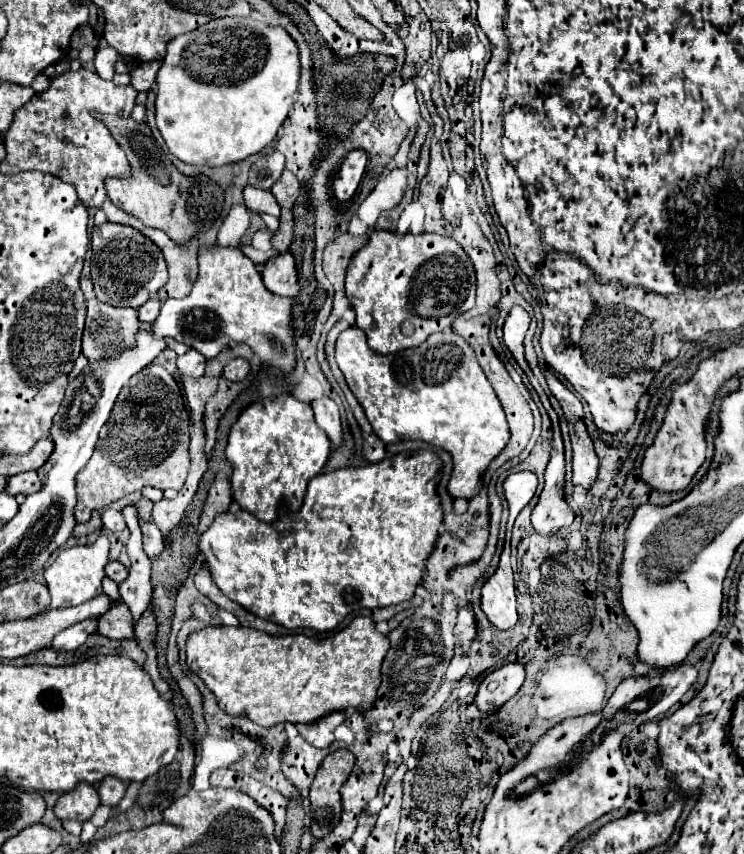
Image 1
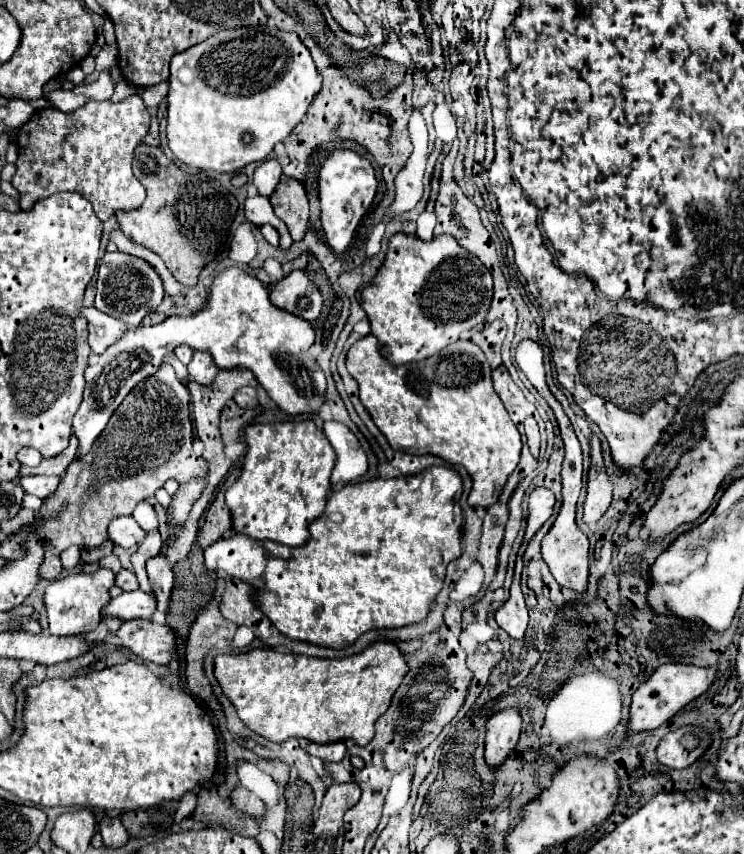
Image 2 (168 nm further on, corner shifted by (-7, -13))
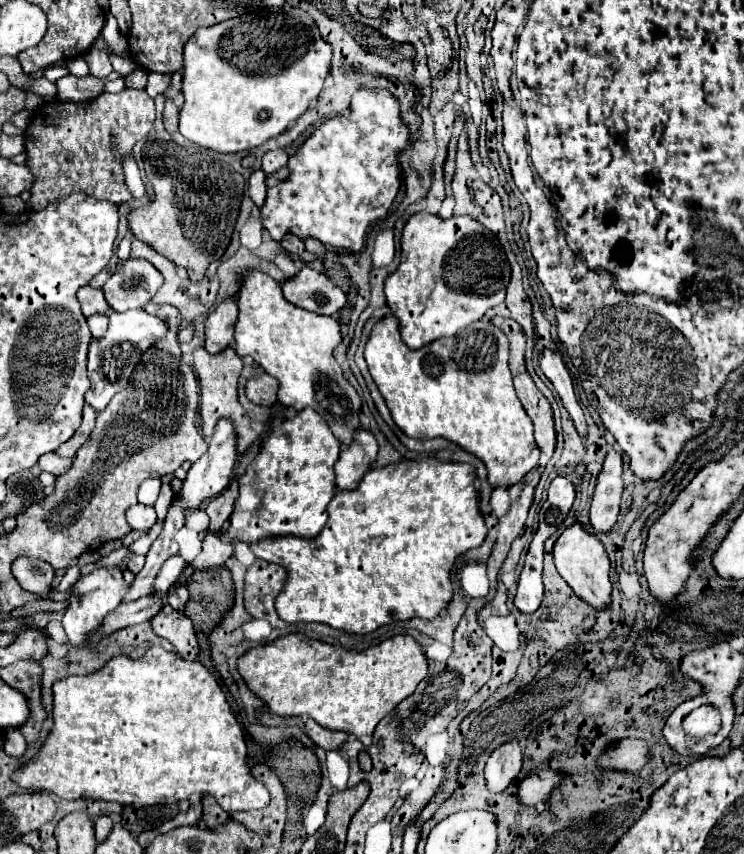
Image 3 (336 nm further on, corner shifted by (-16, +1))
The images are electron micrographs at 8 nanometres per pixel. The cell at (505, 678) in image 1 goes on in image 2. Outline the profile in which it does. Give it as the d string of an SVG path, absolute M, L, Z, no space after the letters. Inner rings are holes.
M505 707L485 723L485 759L491 769L497 769L513 751L521 731L521 715L515 707Z

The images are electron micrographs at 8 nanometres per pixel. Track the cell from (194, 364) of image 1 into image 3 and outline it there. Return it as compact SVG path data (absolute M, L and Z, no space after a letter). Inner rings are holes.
M234 297L220 301L206 319L206 349L208 353L220 353L234 343L234 325L238 319L238 305Z

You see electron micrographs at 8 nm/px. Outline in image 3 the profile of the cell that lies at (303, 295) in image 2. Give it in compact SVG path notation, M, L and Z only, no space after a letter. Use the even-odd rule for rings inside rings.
M304 267L296 277L282 283L284 297L306 311L334 315L346 305L346 295L324 273Z

